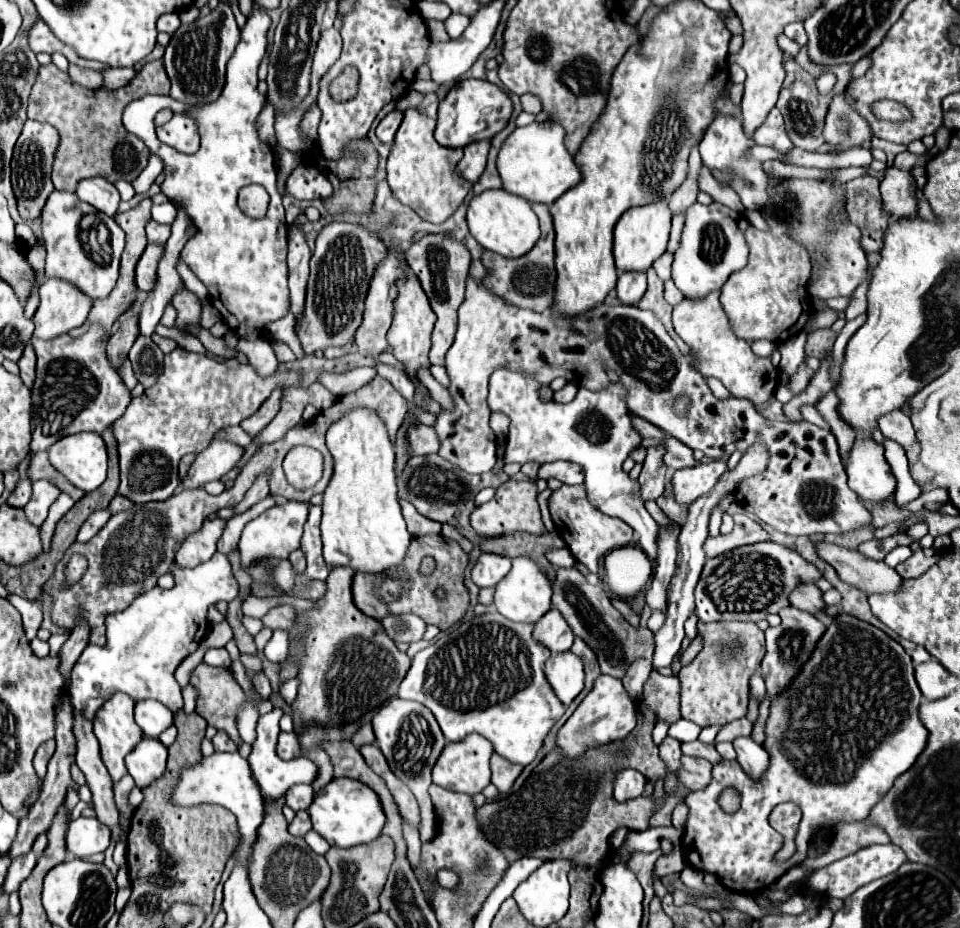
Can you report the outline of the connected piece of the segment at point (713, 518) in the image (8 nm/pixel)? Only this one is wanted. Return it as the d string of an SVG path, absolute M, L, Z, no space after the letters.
M719 503L714 507L709 520L709 536L715 537L720 534L723 512L719 508Z

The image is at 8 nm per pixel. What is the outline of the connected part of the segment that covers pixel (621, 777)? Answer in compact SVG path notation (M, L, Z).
M625 769L615 779L615 799L617 801L629 801L643 793L645 789L645 777L635 769Z

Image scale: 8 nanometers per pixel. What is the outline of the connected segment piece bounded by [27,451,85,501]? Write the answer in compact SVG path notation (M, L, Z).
M39 451L39 453L33 455L33 459L29 461L29 467L27 467L27 475L29 475L31 481L39 481L39 479L51 481L61 491L69 493L75 501L79 501L85 495L81 489L77 489L75 485L71 485L69 481L65 481L65 477L61 477L61 473L57 473L57 469L53 469L53 465L49 463L47 451Z

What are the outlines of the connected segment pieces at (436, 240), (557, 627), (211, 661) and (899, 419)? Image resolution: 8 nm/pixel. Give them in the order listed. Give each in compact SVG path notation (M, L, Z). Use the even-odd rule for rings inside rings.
M425 235L417 243L413 243L407 251L405 257L409 261L409 267L413 273L419 277L423 291L429 297L431 309L437 315L437 323L431 335L431 353L429 361L431 365L443 365L445 353L449 351L449 345L453 343L453 333L457 331L457 309L461 301L465 299L465 285L467 285L467 271L469 271L469 251L465 245L449 239L447 235Z
M549 609L537 623L533 637L551 649L551 653L563 653L569 651L573 645L573 631L565 623L563 615L557 609Z
M207 649L203 663L213 667L231 667L231 657L225 649Z
M895 411L895 413L883 415L879 419L879 429L885 435L885 439L891 439L891 441L899 443L905 449L909 461L919 459L921 443L917 439L917 433L913 429L911 419L903 411Z

